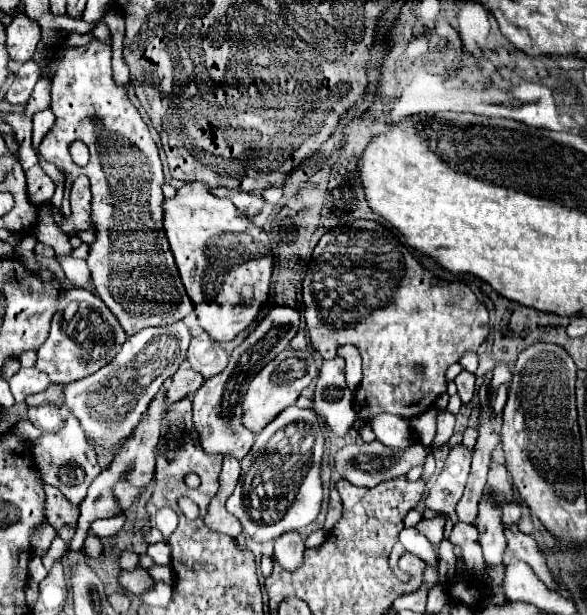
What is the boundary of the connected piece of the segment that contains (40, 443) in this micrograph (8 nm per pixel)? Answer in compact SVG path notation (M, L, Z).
M73 415L67 417L65 429L61 429L61 433L43 433L37 439L37 459L35 459L35 443L31 445L31 453L35 467L41 473L41 479L47 485L57 487L73 505L81 505L81 501L87 495L87 487L101 473L101 467L97 463L97 453L85 439L83 429L81 425L77 425L77 419Z

